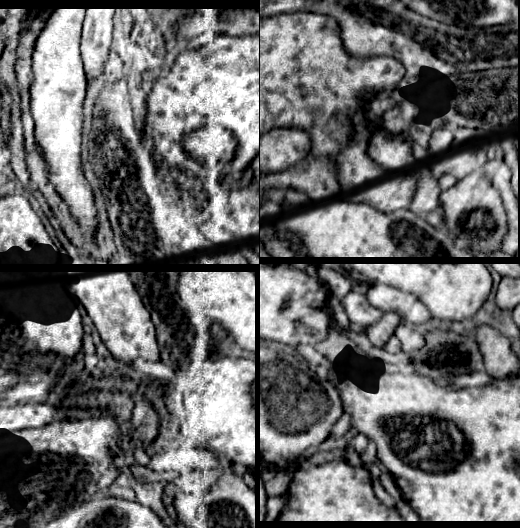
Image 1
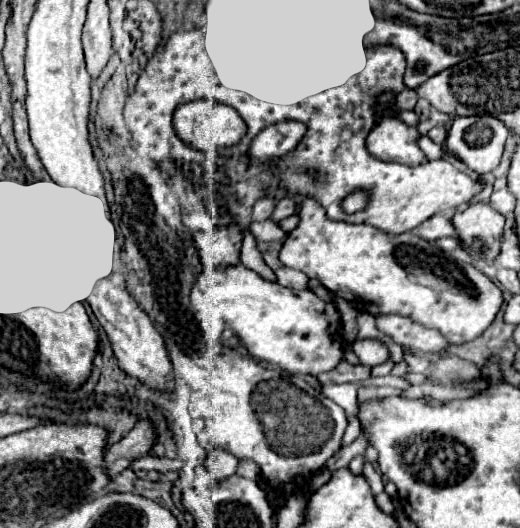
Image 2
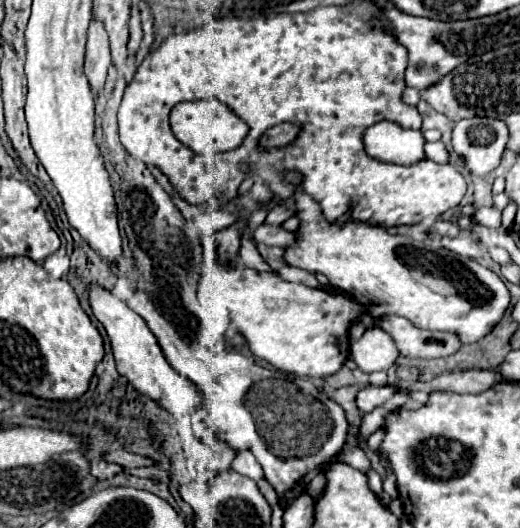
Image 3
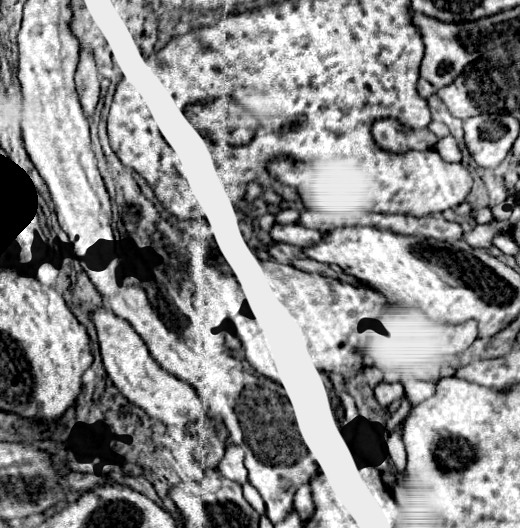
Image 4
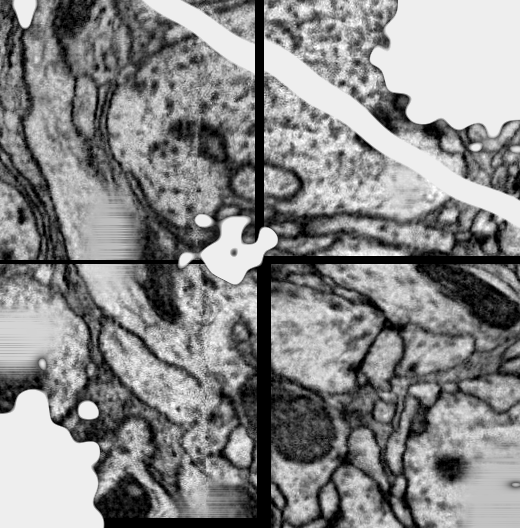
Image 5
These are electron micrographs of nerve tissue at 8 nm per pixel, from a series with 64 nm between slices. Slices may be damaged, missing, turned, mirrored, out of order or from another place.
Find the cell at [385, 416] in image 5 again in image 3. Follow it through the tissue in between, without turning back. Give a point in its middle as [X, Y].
[368, 399]

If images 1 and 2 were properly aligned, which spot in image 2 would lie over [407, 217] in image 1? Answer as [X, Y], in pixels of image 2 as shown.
[413, 241]

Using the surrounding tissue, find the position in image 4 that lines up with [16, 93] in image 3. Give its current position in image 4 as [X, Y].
[7, 98]

